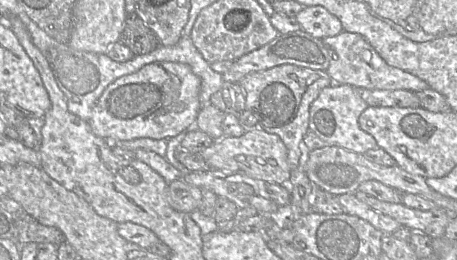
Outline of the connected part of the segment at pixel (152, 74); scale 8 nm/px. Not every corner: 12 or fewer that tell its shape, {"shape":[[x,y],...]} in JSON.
{"shape":[[154,62],[108,85],[88,124],[111,142],[195,125],[201,80]]}

